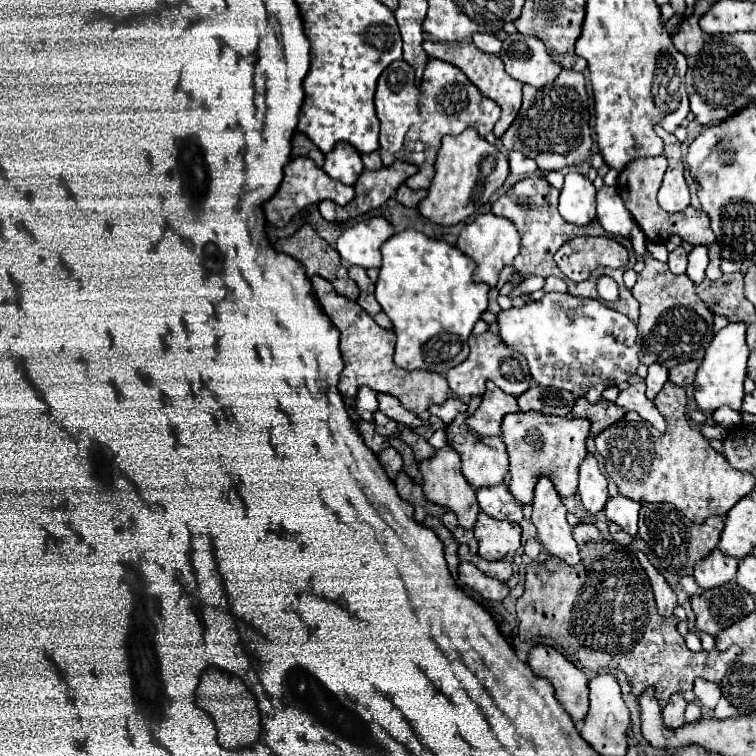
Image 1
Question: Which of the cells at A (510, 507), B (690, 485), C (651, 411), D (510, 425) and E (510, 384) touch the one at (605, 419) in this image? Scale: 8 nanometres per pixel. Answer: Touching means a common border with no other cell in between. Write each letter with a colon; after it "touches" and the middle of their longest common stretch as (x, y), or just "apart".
A: apart
B: touches (610, 425)
C: touches (620, 406)
D: touches (584, 418)
E: apart

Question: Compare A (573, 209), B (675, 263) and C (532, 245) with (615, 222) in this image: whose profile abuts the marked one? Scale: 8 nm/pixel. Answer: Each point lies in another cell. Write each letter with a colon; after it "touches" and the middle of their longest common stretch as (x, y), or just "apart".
A: touches (595, 204)
B: apart
C: touches (603, 228)

